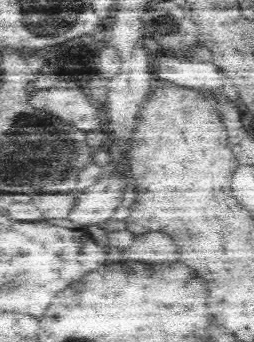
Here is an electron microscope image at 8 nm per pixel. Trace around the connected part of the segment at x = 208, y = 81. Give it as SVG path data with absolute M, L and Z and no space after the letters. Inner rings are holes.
M160 53L154 57L150 69L154 83L170 82L199 92L213 92L224 88L229 98L237 98L236 86L215 66L213 60L189 60L177 53Z

